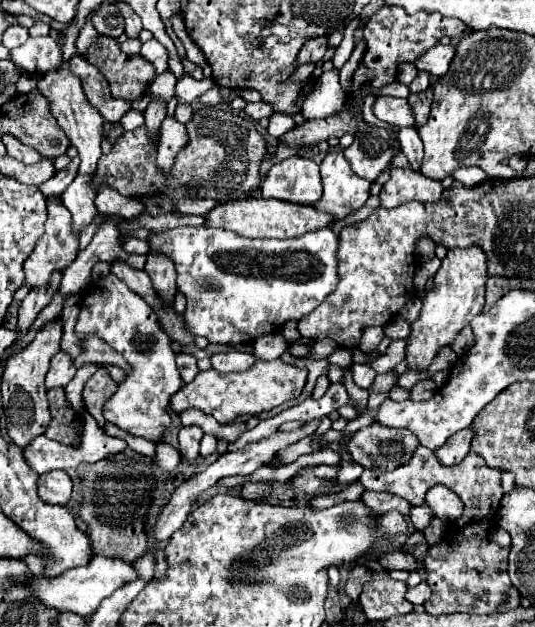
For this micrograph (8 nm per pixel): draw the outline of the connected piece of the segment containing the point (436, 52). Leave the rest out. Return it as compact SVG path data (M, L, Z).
M437 43L425 55L421 55L421 59L417 59L415 67L419 71L427 71L429 75L441 77L449 69L449 63L451 63L453 55L455 55L453 45L441 45L441 43Z

